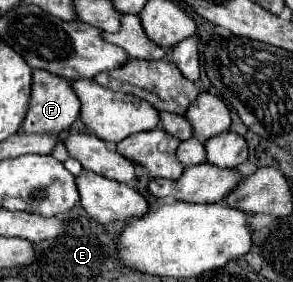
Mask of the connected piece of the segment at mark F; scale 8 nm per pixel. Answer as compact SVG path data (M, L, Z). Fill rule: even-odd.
M33 71L33 85L31 85L31 99L27 107L27 115L23 119L23 127L19 133L53 133L59 135L67 131L79 117L79 99L71 91L71 83L63 77L55 77L47 71Z

